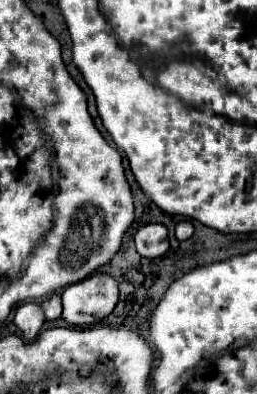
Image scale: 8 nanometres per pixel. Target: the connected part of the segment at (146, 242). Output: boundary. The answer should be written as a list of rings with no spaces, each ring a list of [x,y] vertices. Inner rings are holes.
[[[149,223],[143,225],[137,233],[135,233],[135,245],[137,245],[137,253],[141,257],[161,257],[167,253],[169,249],[169,241],[167,241],[167,227],[159,225],[159,223]]]

